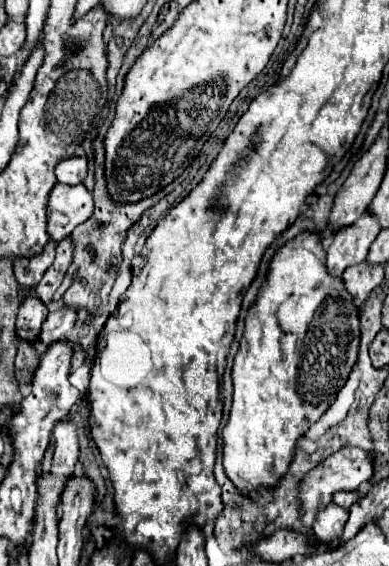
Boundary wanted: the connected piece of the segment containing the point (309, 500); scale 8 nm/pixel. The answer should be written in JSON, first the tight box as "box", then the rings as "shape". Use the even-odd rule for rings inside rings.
{"box":[298,447,372,529],"shape":[[[342,447],[340,451],[336,451],[334,455],[330,455],[328,459],[324,459],[318,467],[310,469],[306,473],[306,477],[300,481],[298,487],[298,497],[300,497],[300,519],[306,525],[306,529],[310,529],[316,521],[316,515],[332,501],[334,505],[340,505],[344,509],[350,509],[352,503],[356,503],[362,493],[356,491],[362,483],[366,483],[372,477],[372,461],[368,457],[366,451],[362,449],[354,449],[354,447]],[[336,491],[348,491],[348,493],[336,493]]]}

